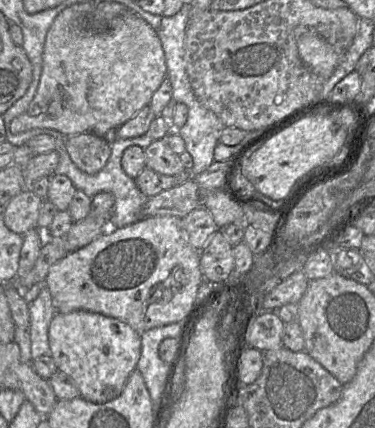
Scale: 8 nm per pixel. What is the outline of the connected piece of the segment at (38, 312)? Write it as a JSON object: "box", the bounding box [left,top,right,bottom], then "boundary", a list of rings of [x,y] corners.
{"box":[28,285,56,359],"boundary":[[[43,285],[37,298],[28,305],[30,324],[28,327],[31,340],[31,357],[36,359],[49,353],[48,329],[56,311],[52,296]]]}

